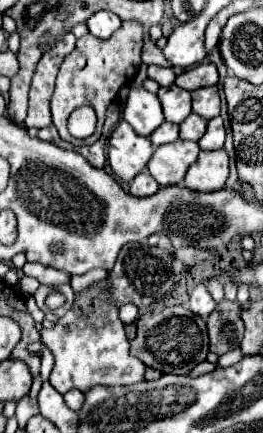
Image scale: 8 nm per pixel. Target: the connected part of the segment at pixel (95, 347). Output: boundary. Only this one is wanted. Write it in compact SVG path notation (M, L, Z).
M109 279L89 285L85 291L75 295L73 309L69 309L53 329L43 329L43 345L55 355L55 367L49 383L59 391L69 389L89 391L95 385L133 385L145 379L145 365L131 357L129 339L125 335L125 325L117 315L117 307L111 301L103 301L101 295L109 293Z

